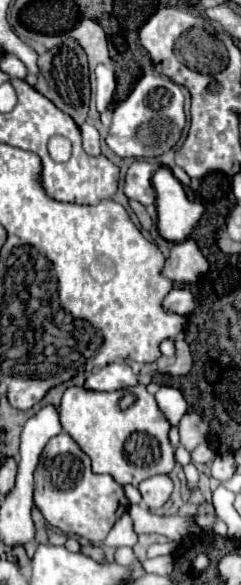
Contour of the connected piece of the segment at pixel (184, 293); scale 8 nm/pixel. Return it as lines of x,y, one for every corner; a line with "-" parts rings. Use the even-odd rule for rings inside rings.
171,289
169,295
163,301
163,307
171,313
179,313
179,315
191,315
195,309
195,299
193,293
189,289

